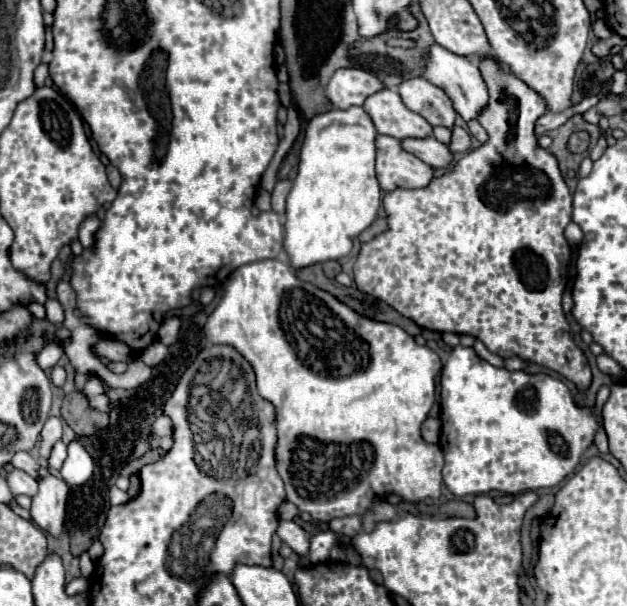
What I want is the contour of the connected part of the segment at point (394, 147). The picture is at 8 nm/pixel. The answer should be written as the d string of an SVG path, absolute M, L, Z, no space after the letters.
M378 135L376 149L376 177L384 191L394 191L396 187L418 189L426 187L426 183L434 179L434 169L404 151L400 139Z

